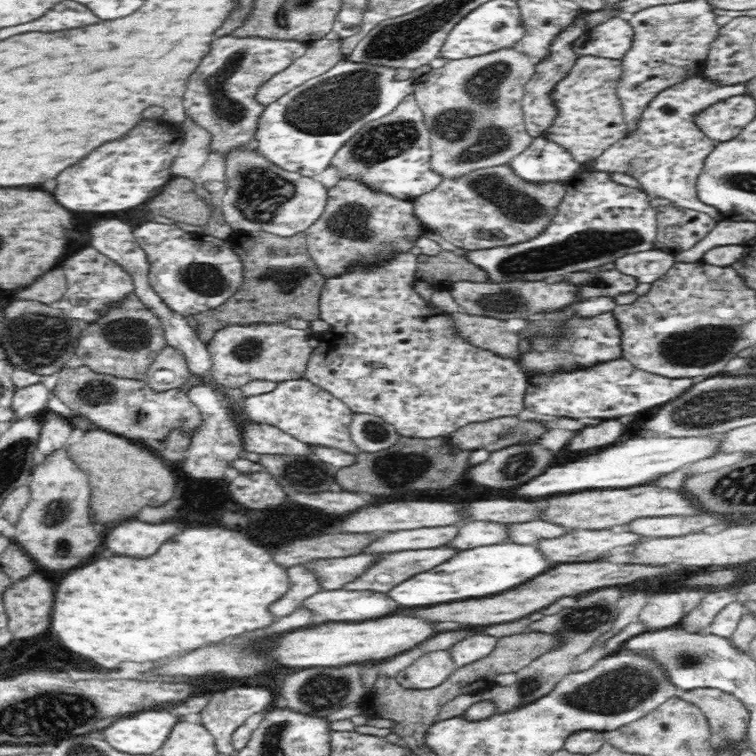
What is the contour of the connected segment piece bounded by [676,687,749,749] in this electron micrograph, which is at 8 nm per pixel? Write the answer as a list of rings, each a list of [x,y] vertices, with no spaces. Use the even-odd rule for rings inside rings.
[[[704,687],[678,691],[676,697],[695,704],[708,718],[714,749],[724,746],[724,740],[728,738],[738,740],[746,737],[749,713],[734,695],[717,688]]]

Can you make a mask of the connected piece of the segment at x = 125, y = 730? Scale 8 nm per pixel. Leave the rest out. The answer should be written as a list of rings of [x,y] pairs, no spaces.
[[[146,710],[132,718],[120,718],[98,732],[112,748],[126,754],[155,754],[177,718],[168,712]]]

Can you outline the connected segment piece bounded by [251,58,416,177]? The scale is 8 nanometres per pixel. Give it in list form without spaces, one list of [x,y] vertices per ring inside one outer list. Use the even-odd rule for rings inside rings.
[[[343,58],[324,74],[303,82],[296,89],[290,90],[279,100],[266,107],[257,119],[257,126],[252,134],[252,147],[262,157],[284,170],[300,173],[307,177],[321,173],[331,164],[346,142],[356,136],[366,124],[388,116],[416,92],[416,84],[412,84],[412,79],[394,81],[395,74],[396,71],[393,68],[354,63]]]

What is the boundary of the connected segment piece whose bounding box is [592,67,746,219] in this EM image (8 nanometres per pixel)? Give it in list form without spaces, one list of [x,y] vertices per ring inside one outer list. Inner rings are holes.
[[[701,67],[684,80],[666,86],[646,109],[640,112],[636,130],[624,132],[624,136],[611,144],[598,159],[592,170],[612,174],[624,173],[634,178],[638,188],[651,197],[666,199],[680,208],[706,212],[713,219],[721,219],[714,207],[701,203],[697,197],[697,178],[718,142],[708,138],[693,124],[696,112],[716,102],[746,94],[745,83],[722,83],[705,75]]]

